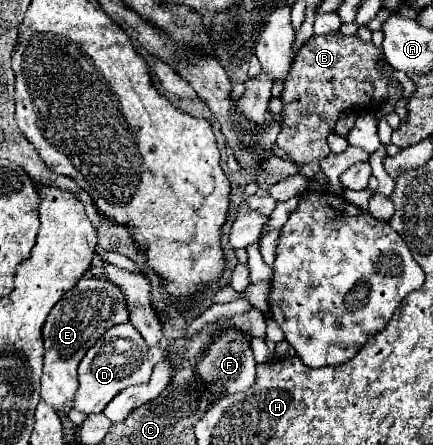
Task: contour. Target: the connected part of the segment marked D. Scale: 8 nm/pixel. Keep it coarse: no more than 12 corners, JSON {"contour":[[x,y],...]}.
{"contour":[[130,323],[108,329],[78,367],[76,407],[102,413],[148,383],[148,345]]}

